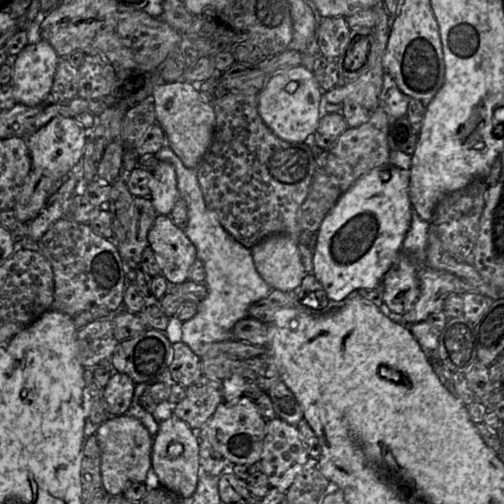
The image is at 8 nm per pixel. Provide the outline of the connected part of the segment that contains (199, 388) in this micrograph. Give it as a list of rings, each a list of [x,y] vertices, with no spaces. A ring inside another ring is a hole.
[[[202,375],[186,388],[185,398],[170,409],[174,416],[198,432],[222,401],[222,381]]]

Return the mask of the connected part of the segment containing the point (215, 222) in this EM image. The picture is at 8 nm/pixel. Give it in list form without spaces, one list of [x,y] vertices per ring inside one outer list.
[[[168,144],[154,155],[175,169],[177,189],[187,206],[188,222],[183,231],[195,246],[197,258],[202,261],[206,273],[204,284],[208,294],[198,302],[194,317],[181,324],[181,341],[201,358],[212,343],[234,339],[232,329],[235,323],[248,317],[250,305],[267,297],[272,289],[257,272],[251,250],[234,239],[220,224],[216,213],[206,205],[197,169],[187,168]]]

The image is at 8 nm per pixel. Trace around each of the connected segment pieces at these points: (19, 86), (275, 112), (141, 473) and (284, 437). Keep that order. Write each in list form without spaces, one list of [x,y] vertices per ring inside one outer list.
[[[45,40],[26,45],[12,58],[13,77],[10,85],[17,103],[34,107],[51,93],[60,57]]]
[[[305,65],[275,72],[258,93],[258,112],[266,126],[280,139],[290,143],[308,142],[318,128],[323,91]]]
[[[125,413],[113,416],[101,423],[95,433],[100,448],[102,487],[111,496],[121,496],[125,488],[134,482],[149,483],[151,478],[151,449],[153,436],[135,417]]]
[[[278,417],[266,421],[257,467],[267,476],[271,487],[286,492],[308,458],[307,445],[297,427]]]

